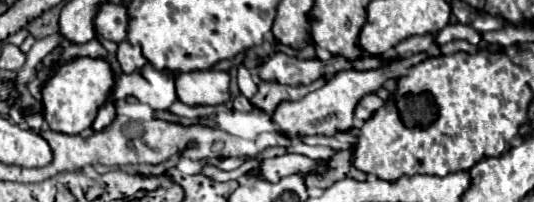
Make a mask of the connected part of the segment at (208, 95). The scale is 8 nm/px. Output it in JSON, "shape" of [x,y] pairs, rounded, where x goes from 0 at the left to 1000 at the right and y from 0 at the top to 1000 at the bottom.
{"shape":[[[346,356],[331,376],[331,485],[354,525],[365,515],[418,515],[429,495],[425,356]]]}

